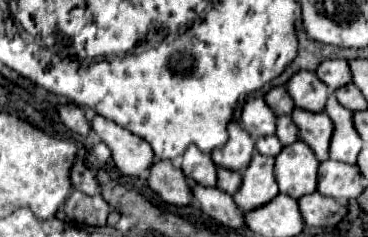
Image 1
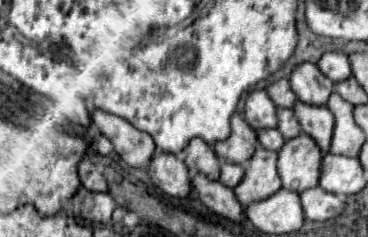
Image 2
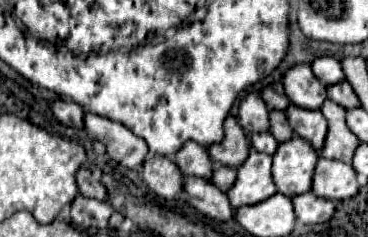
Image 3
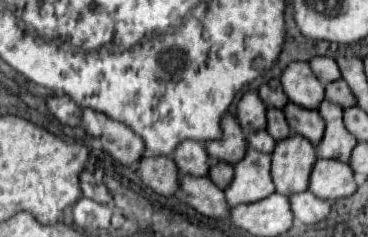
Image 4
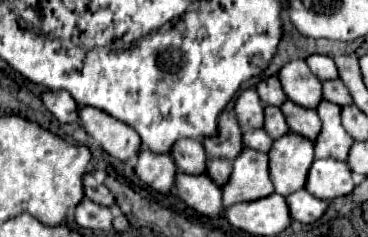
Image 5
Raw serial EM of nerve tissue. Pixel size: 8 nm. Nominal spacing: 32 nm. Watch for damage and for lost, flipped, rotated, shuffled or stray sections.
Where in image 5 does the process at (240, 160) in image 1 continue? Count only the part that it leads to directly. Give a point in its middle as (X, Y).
(229, 145)

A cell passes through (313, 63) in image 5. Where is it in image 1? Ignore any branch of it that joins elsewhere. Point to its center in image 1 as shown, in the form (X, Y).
(336, 73)

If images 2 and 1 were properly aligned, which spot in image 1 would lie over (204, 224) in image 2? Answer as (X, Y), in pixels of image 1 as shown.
(200, 229)

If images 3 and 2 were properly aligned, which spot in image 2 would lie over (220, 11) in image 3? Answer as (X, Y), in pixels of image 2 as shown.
(224, 6)

